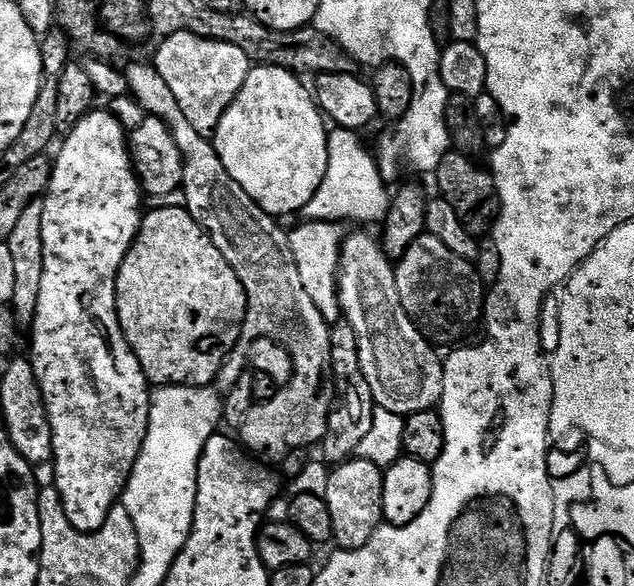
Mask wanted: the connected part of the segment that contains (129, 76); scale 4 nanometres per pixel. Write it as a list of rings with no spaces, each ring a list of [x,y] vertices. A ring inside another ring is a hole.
[[[149,63],[131,64],[124,75],[129,95],[138,99],[143,113],[160,118],[170,127],[184,162],[181,190],[187,195],[185,209],[209,234],[244,286],[246,316],[241,341],[246,344],[261,340],[282,344],[290,353],[290,383],[279,387],[271,400],[251,406],[240,429],[242,447],[249,455],[271,462],[284,459],[293,448],[321,445],[329,426],[330,399],[333,401],[336,396],[330,363],[331,325],[327,324],[320,310],[316,310],[316,302],[308,298],[308,290],[304,290],[304,282],[300,282],[300,270],[296,270],[287,229],[282,229],[275,217],[260,210],[260,206],[240,190],[240,182],[224,170],[224,162],[220,162],[220,154],[213,143],[201,136],[188,118],[184,118],[180,102],[176,102],[172,90],[168,90],[168,82],[160,78],[155,68]]]

